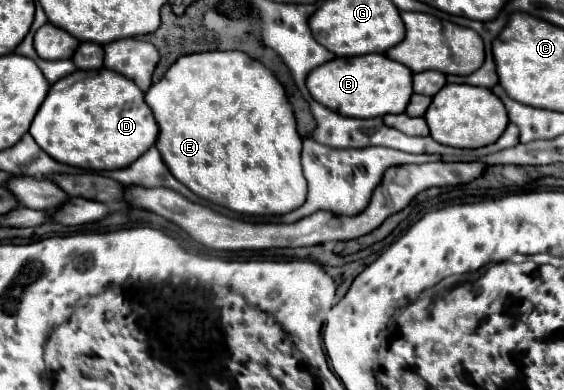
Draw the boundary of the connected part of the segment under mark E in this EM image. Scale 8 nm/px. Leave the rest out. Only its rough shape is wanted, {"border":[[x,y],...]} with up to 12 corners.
{"border":[[244,52],[178,58],[144,94],[198,198],[304,204],[282,84]]}

